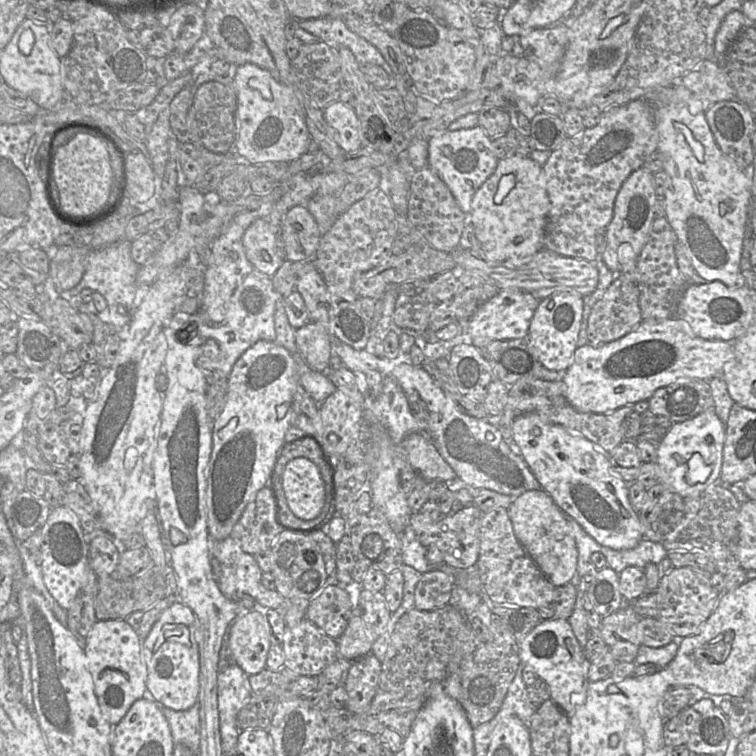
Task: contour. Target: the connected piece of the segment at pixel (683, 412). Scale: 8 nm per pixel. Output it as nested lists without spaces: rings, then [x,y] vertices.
[[[694,378],[657,389],[648,400],[649,410],[655,416],[665,416],[672,424],[694,418],[714,408],[708,381]]]

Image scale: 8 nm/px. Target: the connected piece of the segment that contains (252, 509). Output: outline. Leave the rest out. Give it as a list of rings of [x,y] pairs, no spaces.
[[[265,486],[247,504],[230,538],[244,552],[254,555],[271,549],[281,531],[276,522],[273,499]]]

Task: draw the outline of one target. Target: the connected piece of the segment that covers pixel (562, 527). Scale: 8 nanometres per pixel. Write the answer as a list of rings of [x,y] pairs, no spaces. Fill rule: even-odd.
[[[543,489],[514,498],[508,508],[515,536],[543,574],[555,587],[572,582],[578,566],[578,550],[565,514]]]

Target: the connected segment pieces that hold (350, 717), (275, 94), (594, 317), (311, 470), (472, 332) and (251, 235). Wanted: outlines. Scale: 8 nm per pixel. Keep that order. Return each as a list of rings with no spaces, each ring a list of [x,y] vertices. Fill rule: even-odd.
[[[447,604],[446,606],[443,606],[441,608],[437,608],[430,611],[422,611],[418,610],[416,608],[411,609],[410,611],[404,613],[398,622],[396,623],[391,636],[390,636],[390,642],[388,646],[388,650],[386,653],[386,656],[384,660],[381,662],[382,670],[380,674],[380,680],[378,689],[376,692],[375,697],[373,698],[369,708],[362,712],[362,713],[354,713],[350,710],[348,710],[346,707],[338,708],[335,706],[330,706],[328,709],[323,711],[323,717],[326,720],[330,731],[331,731],[331,738],[334,740],[342,740],[348,733],[352,732],[358,732],[358,731],[364,731],[367,733],[370,733],[374,736],[379,736],[385,729],[392,729],[397,731],[401,736],[404,738],[410,733],[410,730],[412,728],[413,722],[416,719],[419,711],[422,709],[422,707],[425,705],[425,703],[428,701],[428,699],[439,689],[444,688],[444,690],[451,695],[453,698],[457,699],[460,706],[464,710],[471,726],[473,728],[488,722],[492,720],[496,714],[499,712],[503,701],[506,697],[506,694],[508,692],[508,689],[516,675],[518,666],[521,662],[520,656],[519,656],[519,642],[515,639],[513,634],[509,631],[507,626],[504,624],[504,622],[499,618],[498,615],[491,612],[491,619],[488,627],[489,631],[492,634],[492,640],[482,639],[480,635],[478,635],[474,629],[471,627],[470,623],[468,622],[465,615],[457,609],[453,604]]]
[[[245,63],[236,68],[235,137],[236,153],[242,161],[252,164],[274,162],[290,163],[308,152],[309,132],[293,90],[277,81],[272,74],[255,64]]]
[[[614,275],[611,285],[591,310],[587,323],[587,339],[592,346],[600,346],[619,340],[632,332],[642,320],[639,290],[634,275]]]
[[[309,459],[289,461],[282,476],[286,502],[299,519],[310,521],[319,516],[325,503],[324,481],[318,467]]]
[[[516,290],[500,291],[476,311],[468,322],[464,335],[477,348],[481,348],[493,341],[523,338],[528,334],[532,317],[539,302],[539,300],[524,292]]]
[[[258,218],[252,222],[243,235],[242,241],[248,260],[256,269],[270,277],[276,273],[276,271],[285,261],[285,258],[279,255],[279,250],[277,247],[277,237],[281,235],[281,233],[282,228],[281,232],[276,234],[268,220],[264,218]]]

